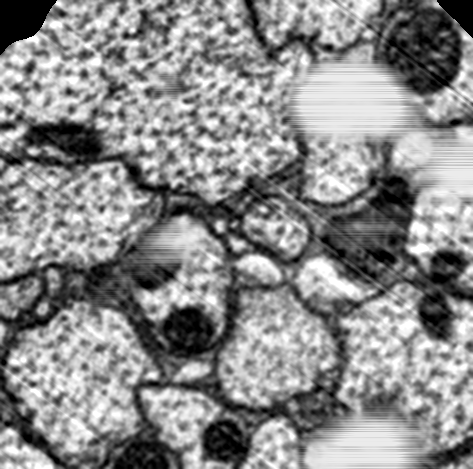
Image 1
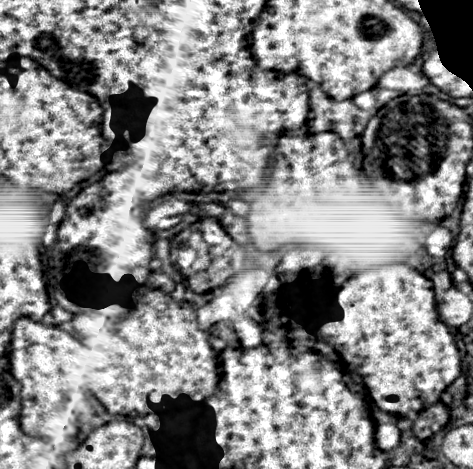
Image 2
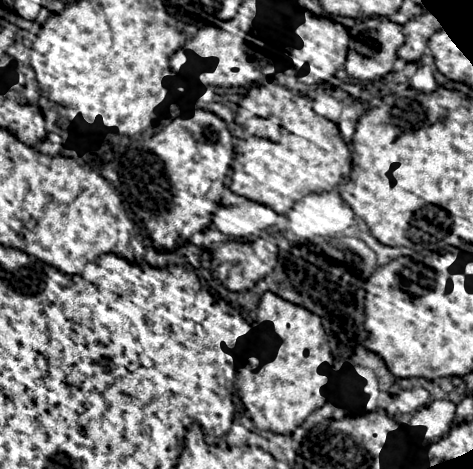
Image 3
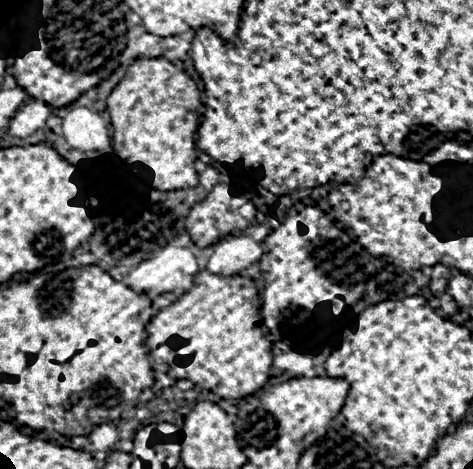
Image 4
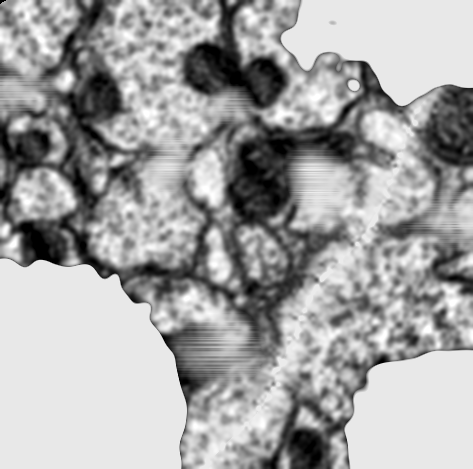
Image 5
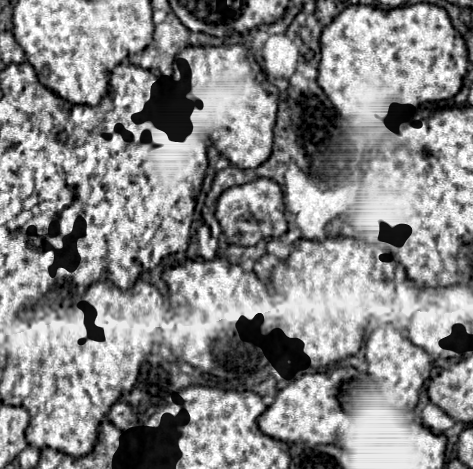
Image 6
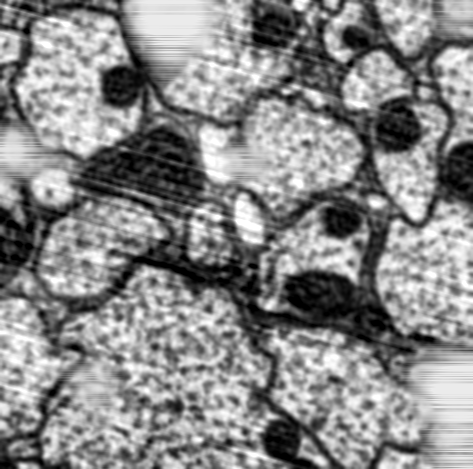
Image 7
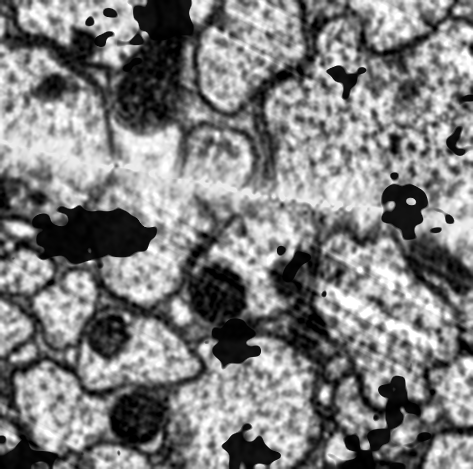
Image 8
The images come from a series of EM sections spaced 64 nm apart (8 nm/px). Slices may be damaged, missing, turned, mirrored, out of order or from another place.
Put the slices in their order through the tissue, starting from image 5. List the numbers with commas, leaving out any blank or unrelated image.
5, 3, 7, 4, 1, 8, 6, 2

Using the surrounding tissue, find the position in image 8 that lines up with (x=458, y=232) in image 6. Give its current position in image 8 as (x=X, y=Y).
(x=29, y=170)

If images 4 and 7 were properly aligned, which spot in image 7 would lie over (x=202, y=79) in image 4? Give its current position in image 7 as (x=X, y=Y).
(x=94, y=309)

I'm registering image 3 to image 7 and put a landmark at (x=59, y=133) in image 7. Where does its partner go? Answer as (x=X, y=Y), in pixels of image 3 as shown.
(x=402, y=352)

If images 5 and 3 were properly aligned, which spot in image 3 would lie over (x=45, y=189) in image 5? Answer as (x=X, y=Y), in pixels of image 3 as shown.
(x=323, y=55)

